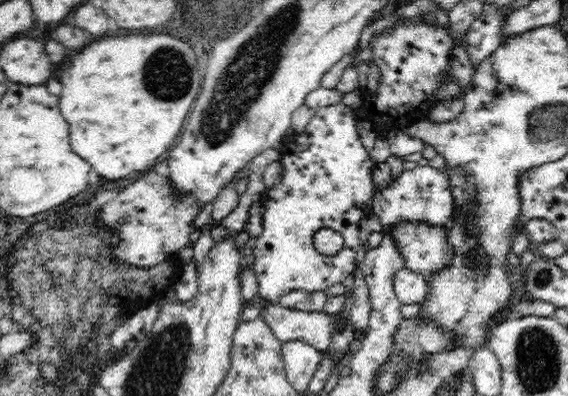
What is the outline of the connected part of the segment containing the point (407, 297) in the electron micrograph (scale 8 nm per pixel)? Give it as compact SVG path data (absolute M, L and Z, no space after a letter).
M405 266L393 276L393 285L402 304L421 304L429 293L428 281Z

